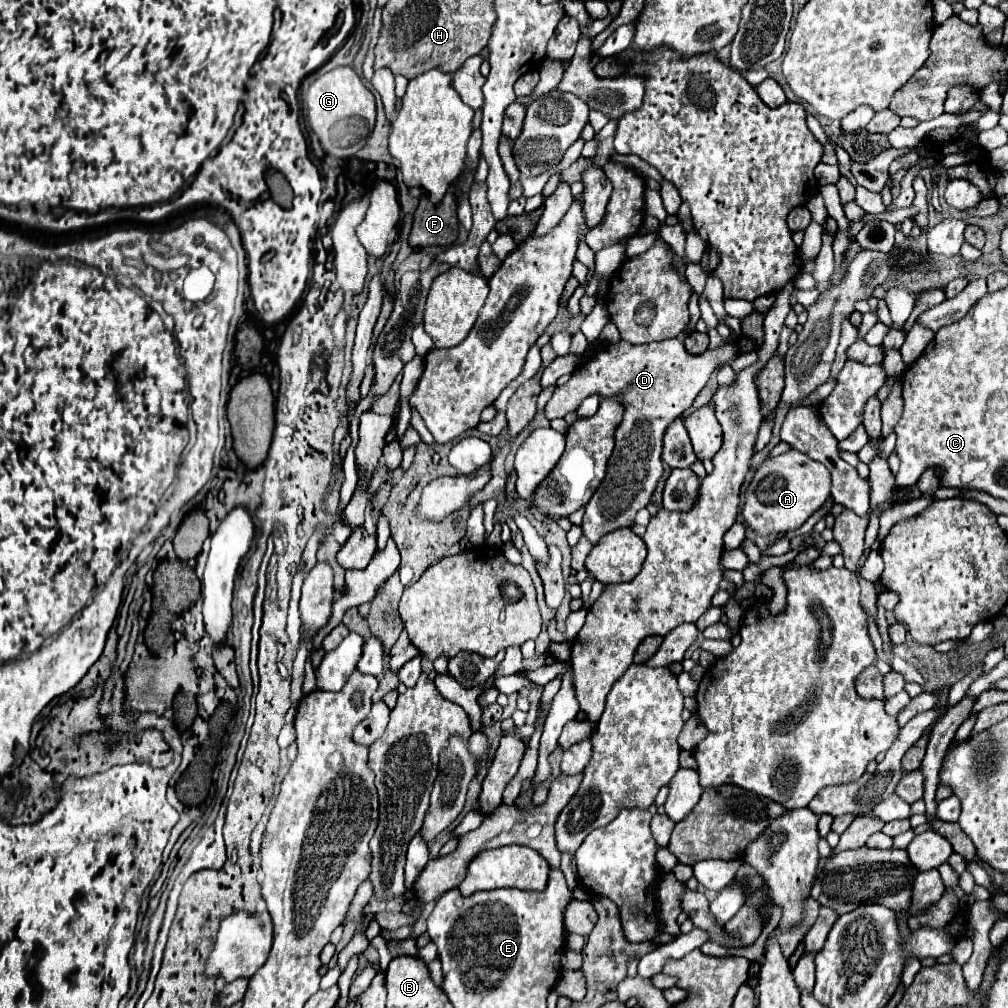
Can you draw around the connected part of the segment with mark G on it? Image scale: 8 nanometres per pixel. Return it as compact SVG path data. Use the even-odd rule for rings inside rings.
M336 67L330 73L318 77L308 89L308 121L312 131L320 137L320 143L328 155L336 157L354 157L368 141L368 135L376 123L376 105L374 95L364 87L360 75L354 67ZM360 109L372 109L372 119L360 117ZM352 111L358 117L350 117Z

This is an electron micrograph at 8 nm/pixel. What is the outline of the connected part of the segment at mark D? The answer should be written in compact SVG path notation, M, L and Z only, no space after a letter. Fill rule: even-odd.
M680 337L648 345L630 345L626 341L618 341L598 347L590 359L572 373L566 385L556 387L544 409L544 415L550 421L576 411L582 399L594 393L602 397L622 393L622 403L626 407L624 419L616 431L616 447L608 461L608 473L588 501L582 519L582 533L592 545L622 525L630 527L634 523L634 515L650 503L664 471L660 453L666 427L686 409L690 409L694 397L710 379L710 373L728 361L736 351L738 349L732 339L724 341L718 349L708 349L700 355L686 353Z

